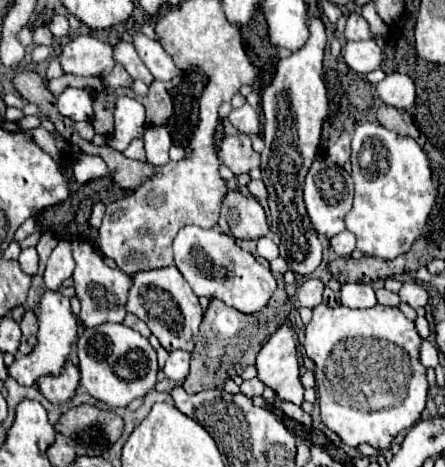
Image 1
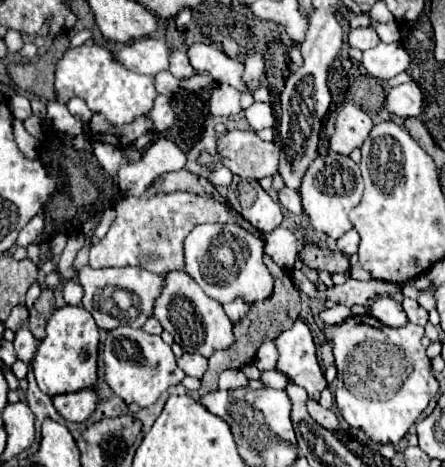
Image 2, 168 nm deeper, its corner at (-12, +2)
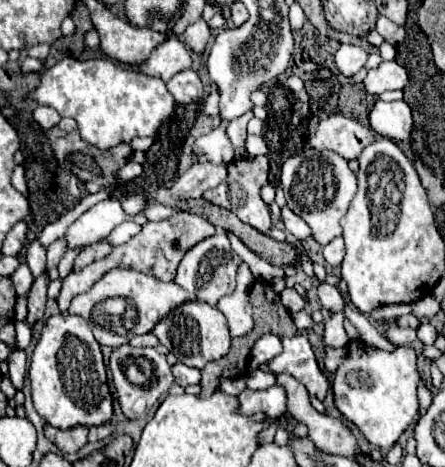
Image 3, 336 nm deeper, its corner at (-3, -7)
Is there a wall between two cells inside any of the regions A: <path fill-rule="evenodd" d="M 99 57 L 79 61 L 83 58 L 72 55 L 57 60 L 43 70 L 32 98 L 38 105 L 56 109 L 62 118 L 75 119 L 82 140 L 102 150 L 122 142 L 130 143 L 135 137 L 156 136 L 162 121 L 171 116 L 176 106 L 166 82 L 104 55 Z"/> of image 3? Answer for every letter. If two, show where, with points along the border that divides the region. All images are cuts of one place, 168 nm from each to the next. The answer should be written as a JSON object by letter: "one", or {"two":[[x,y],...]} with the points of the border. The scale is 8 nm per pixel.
{"A":"one"}

